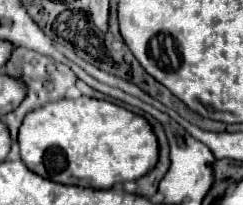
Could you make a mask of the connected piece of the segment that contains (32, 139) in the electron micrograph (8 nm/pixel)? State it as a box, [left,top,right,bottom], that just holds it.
[17,97,159,189]

